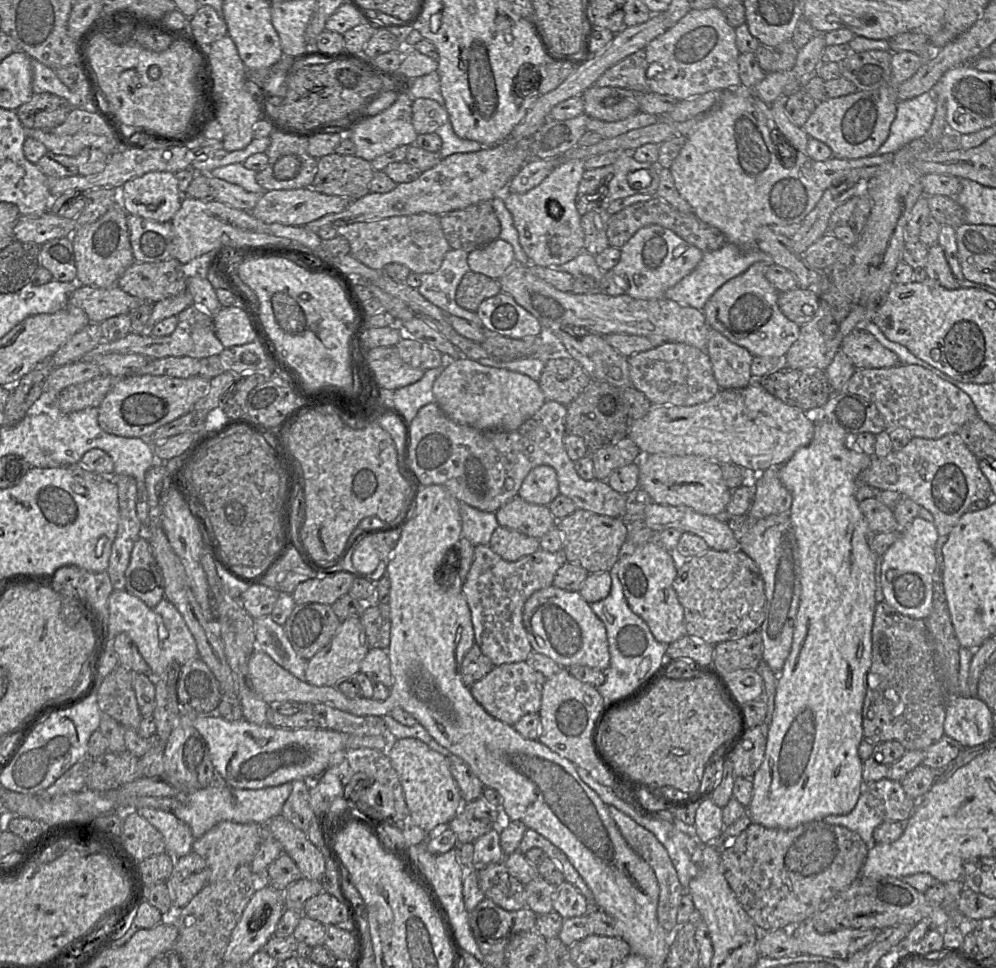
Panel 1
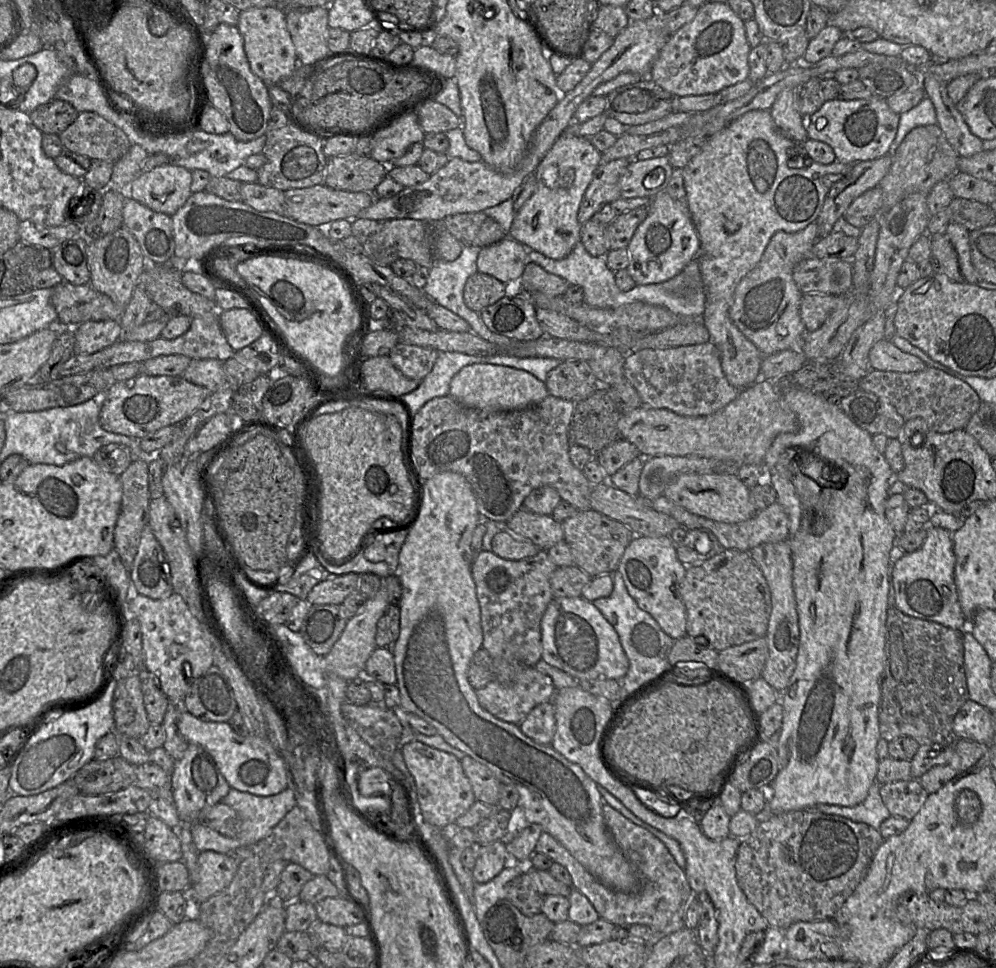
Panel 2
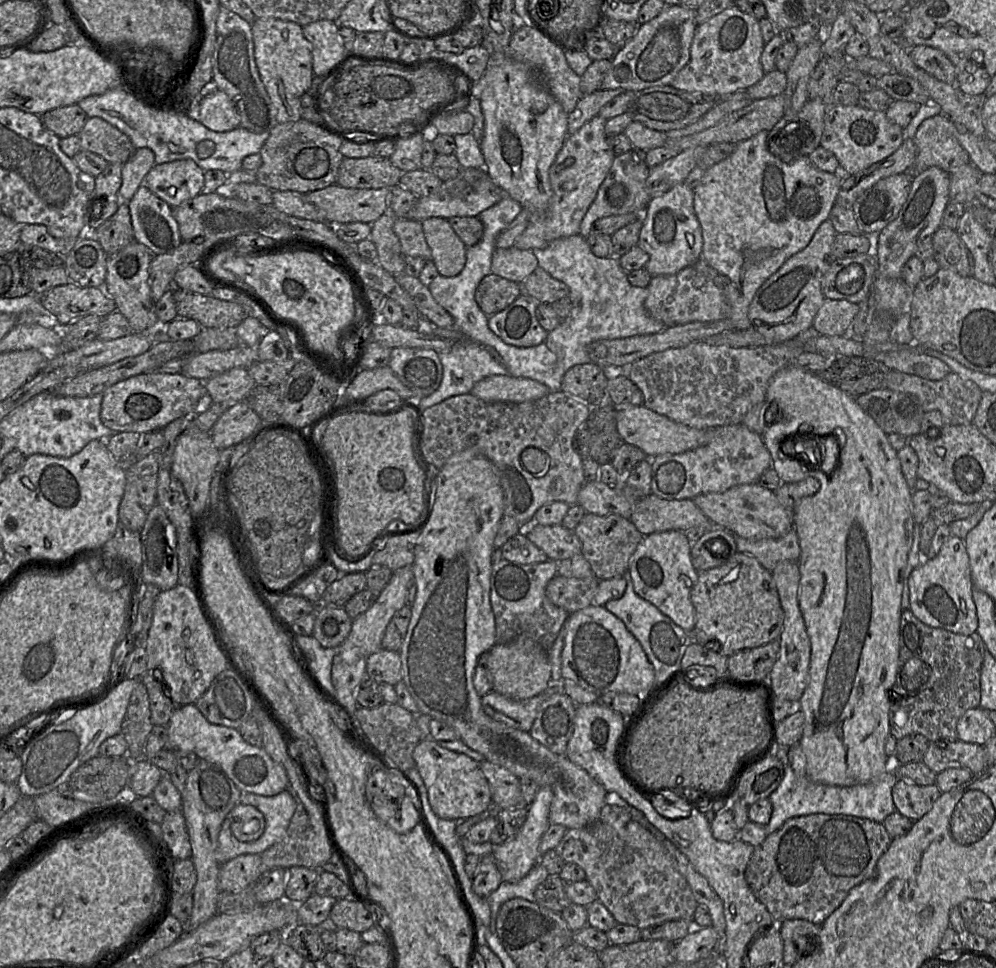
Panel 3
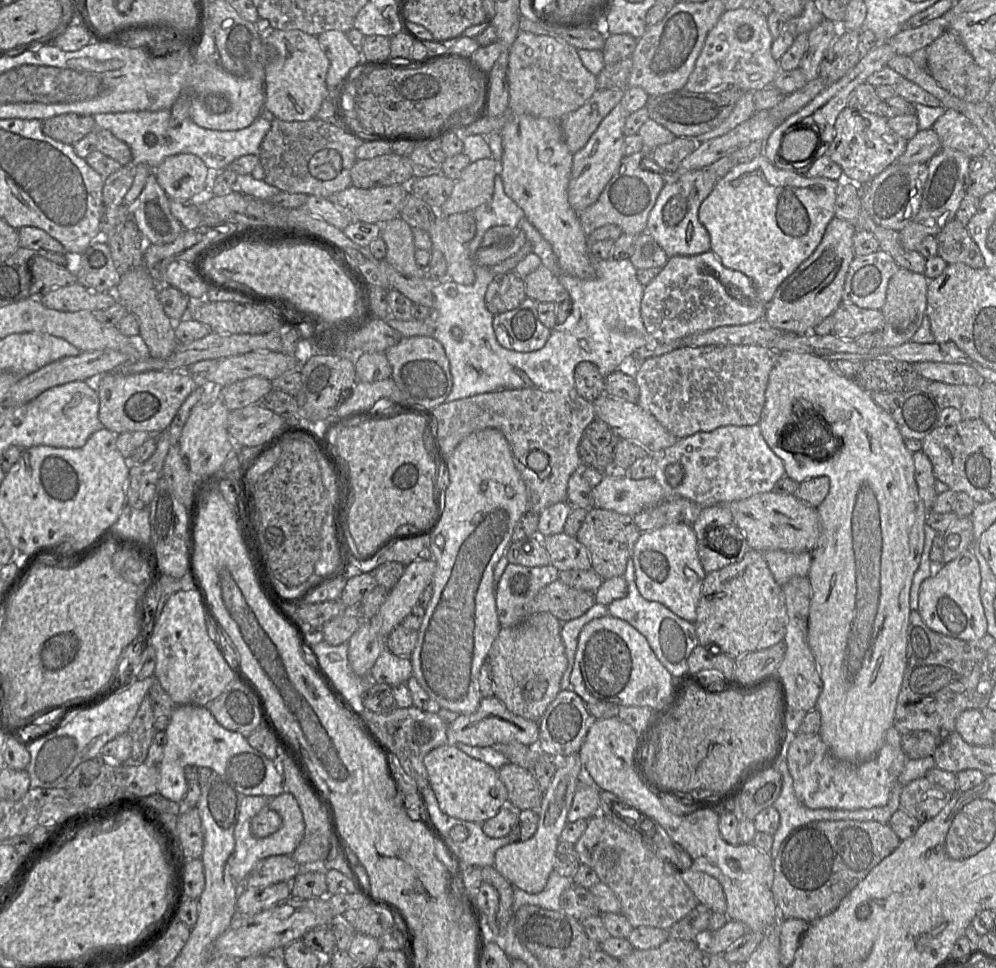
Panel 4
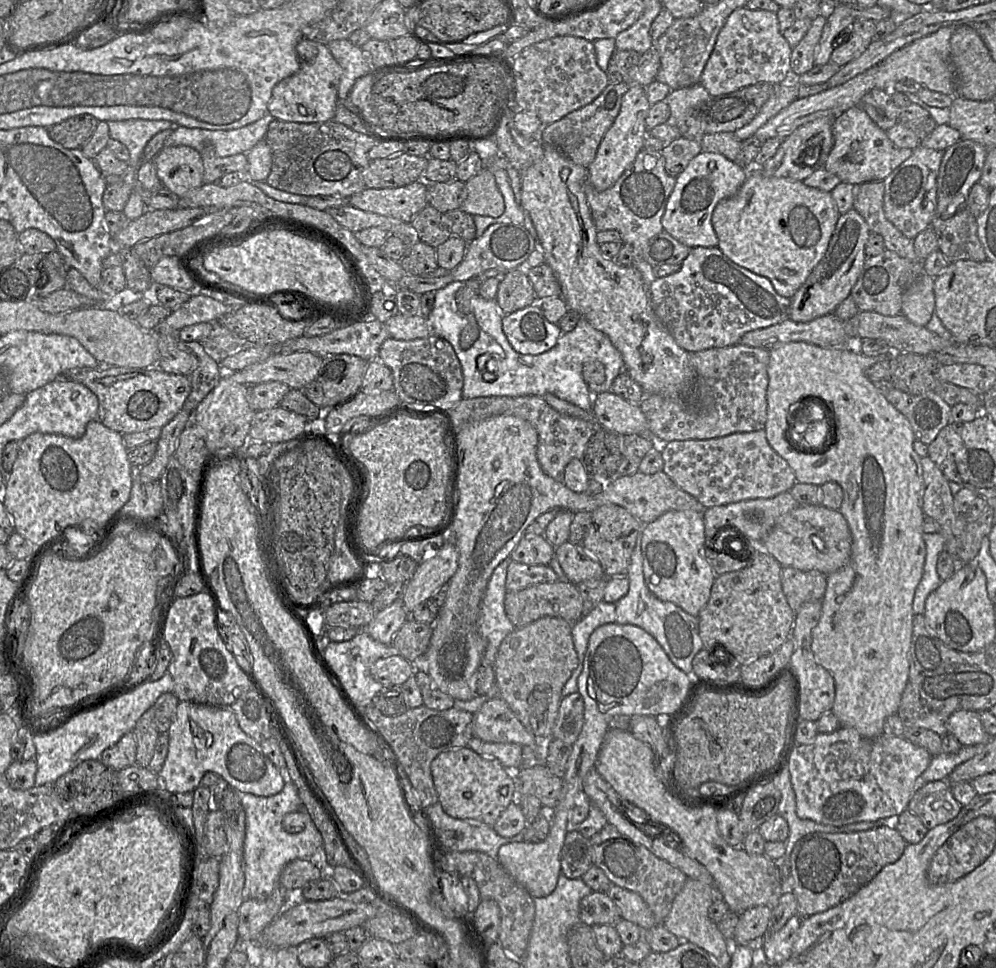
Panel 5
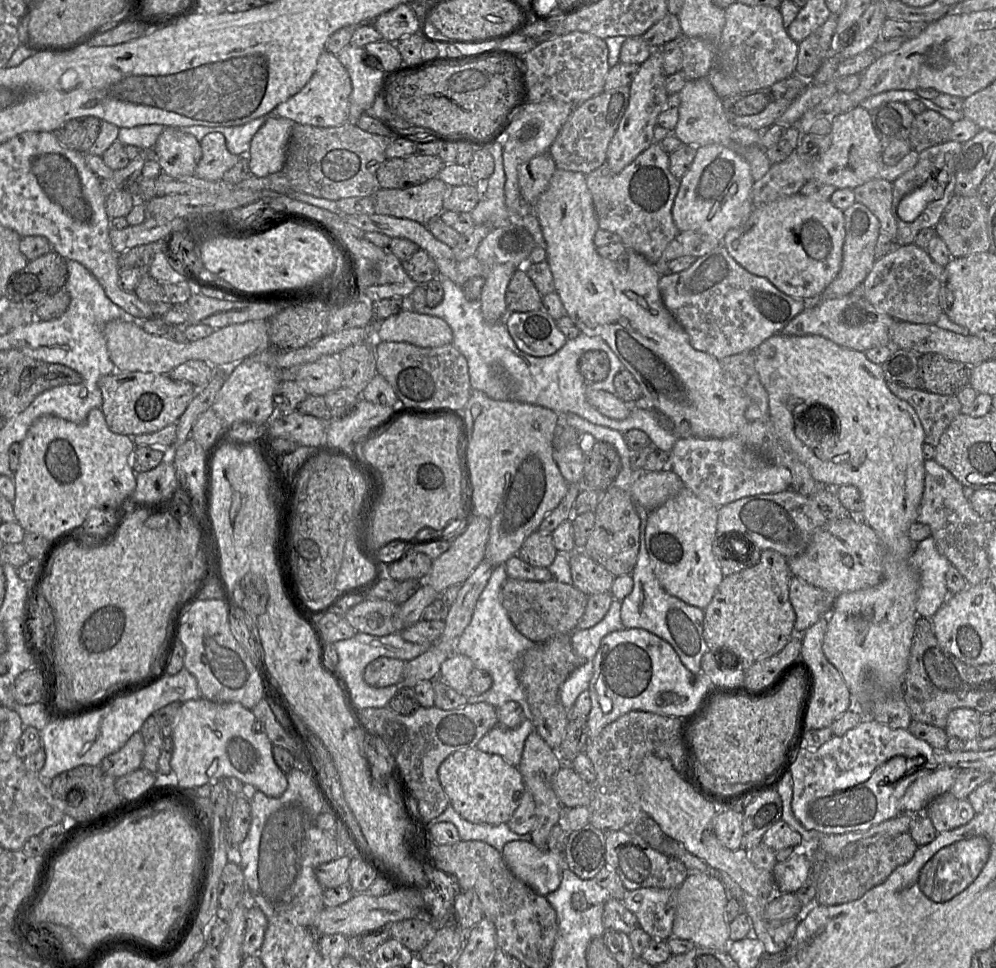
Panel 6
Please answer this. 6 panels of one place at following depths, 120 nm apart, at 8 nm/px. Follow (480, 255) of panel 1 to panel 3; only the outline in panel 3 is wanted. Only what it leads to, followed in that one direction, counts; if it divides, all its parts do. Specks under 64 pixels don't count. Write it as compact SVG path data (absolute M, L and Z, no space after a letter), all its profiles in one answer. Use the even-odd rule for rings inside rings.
M495 248L491 261L491 273L522 283L536 268L538 261L531 250Z

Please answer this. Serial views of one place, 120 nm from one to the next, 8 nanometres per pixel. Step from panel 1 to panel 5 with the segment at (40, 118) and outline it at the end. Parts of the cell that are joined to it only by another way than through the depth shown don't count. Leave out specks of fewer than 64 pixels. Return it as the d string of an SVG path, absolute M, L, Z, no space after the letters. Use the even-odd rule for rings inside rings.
M90 114L68 118L48 128L50 137L67 149L81 149L93 135L99 120Z

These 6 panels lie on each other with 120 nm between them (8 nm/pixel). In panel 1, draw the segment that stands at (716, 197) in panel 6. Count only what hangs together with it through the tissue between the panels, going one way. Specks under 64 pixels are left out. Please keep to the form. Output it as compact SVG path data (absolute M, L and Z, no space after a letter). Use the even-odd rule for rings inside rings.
M658 225L639 229L620 250L620 259L611 271L626 295L644 300L665 299L665 292L690 274L703 256L700 249Z

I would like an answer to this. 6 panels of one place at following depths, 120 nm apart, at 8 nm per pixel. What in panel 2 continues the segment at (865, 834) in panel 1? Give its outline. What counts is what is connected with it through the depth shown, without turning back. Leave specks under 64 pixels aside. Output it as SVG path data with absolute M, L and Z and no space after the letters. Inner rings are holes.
M875 781L870 787L865 800L856 806L816 804L804 810L818 810L824 814L845 817L854 822L865 823L875 829L879 829L882 822L891 816L880 796L880 786L881 784Z

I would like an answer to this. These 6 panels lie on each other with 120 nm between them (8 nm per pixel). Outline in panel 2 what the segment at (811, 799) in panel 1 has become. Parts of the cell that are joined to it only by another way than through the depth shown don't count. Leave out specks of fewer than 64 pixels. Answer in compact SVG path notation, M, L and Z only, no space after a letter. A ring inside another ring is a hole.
M787 388L781 390L781 397L789 408L795 412L800 422L800 429L794 433L781 433L769 447L765 460L766 480L777 493L777 502L781 504L789 517L789 535L793 561L793 590L797 604L800 641L796 657L796 668L788 686L779 693L783 707L782 727L776 744L778 751L779 772L767 788L767 802L773 814L804 810L816 804L838 806L856 806L863 802L870 787L876 781L879 759L876 746L881 739L879 731L878 710L881 700L881 681L884 677L884 646L886 635L886 618L888 609L888 592L891 586L889 554L895 545L897 534L885 516L885 502L889 497L888 489L894 478L894 472L884 455L873 445L872 435L857 426L839 407L823 397L808 390Z

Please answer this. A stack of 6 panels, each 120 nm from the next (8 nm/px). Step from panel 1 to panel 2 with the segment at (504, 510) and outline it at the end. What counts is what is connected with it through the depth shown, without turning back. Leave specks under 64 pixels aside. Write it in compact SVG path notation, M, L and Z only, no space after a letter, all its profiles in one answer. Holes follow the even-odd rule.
M523 507L506 522L505 531L530 540L545 551L564 540L561 522L556 521L552 515L536 514Z

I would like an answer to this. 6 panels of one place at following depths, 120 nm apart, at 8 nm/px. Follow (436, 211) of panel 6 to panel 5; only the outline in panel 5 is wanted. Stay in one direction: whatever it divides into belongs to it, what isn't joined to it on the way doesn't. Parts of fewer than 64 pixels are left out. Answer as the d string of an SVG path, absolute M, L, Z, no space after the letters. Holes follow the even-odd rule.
M424 180L398 188L365 188L351 196L348 204L366 212L410 223L428 205L427 190L428 184Z

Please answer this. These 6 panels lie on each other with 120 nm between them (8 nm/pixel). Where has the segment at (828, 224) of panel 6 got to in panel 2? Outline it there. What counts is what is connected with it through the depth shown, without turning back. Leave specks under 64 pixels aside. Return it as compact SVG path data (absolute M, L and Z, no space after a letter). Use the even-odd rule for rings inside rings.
M751 110L709 136L701 151L683 168L687 209L700 240L700 251L696 258L706 293L705 310L699 320L709 332L709 342L719 350L726 379L737 389L748 387L760 379L764 356L729 317L735 288L758 264L776 232L795 233L816 221L830 190L827 188L826 178L846 173L851 167L837 160L824 165L814 162L809 156L802 157L802 160L801 157L790 157L796 145L796 142L786 138L778 130L769 110Z

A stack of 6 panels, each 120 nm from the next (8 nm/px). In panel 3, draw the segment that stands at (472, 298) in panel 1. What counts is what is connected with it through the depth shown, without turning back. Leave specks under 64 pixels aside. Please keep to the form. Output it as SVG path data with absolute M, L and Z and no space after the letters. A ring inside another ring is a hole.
M495 274L485 276L475 290L479 308L492 316L504 310L522 294L522 285Z

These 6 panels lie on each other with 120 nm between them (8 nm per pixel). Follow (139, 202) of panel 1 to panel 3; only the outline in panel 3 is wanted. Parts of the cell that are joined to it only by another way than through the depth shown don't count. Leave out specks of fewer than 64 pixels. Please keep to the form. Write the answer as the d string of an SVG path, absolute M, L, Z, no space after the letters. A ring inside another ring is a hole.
M192 159L155 164L144 185L172 208L199 195L204 186L204 170Z

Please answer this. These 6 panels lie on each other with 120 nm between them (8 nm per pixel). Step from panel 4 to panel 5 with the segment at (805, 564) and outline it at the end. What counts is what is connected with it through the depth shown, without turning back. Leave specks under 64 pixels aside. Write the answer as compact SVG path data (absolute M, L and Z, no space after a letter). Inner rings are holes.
M782 567L782 590L795 613L804 602L823 599L827 586L826 576L817 570L802 571Z

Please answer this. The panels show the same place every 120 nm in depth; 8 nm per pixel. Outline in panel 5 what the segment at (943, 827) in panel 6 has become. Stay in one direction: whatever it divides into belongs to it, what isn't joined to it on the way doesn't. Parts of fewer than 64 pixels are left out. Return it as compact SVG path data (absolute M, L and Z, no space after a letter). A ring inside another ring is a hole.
M935 780L917 788L907 810L919 817L930 830L953 820L962 808L953 795L951 783L948 780Z

